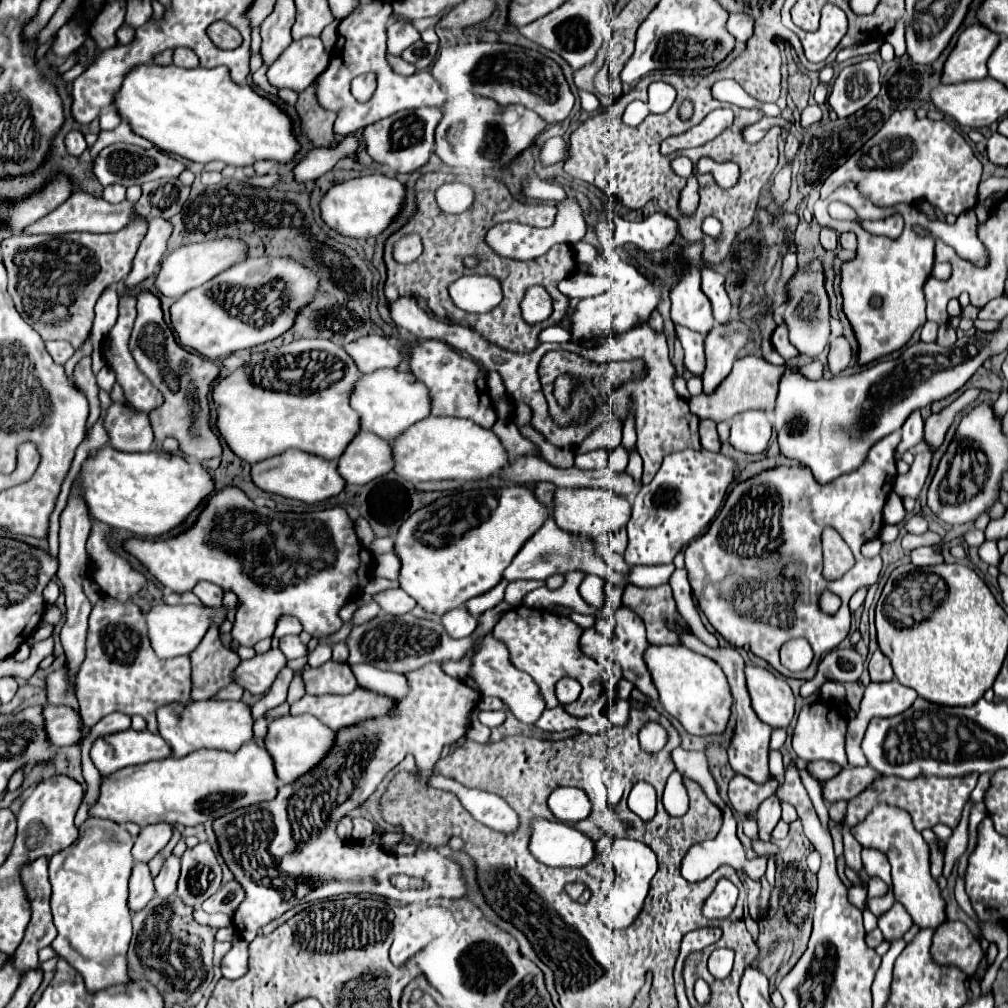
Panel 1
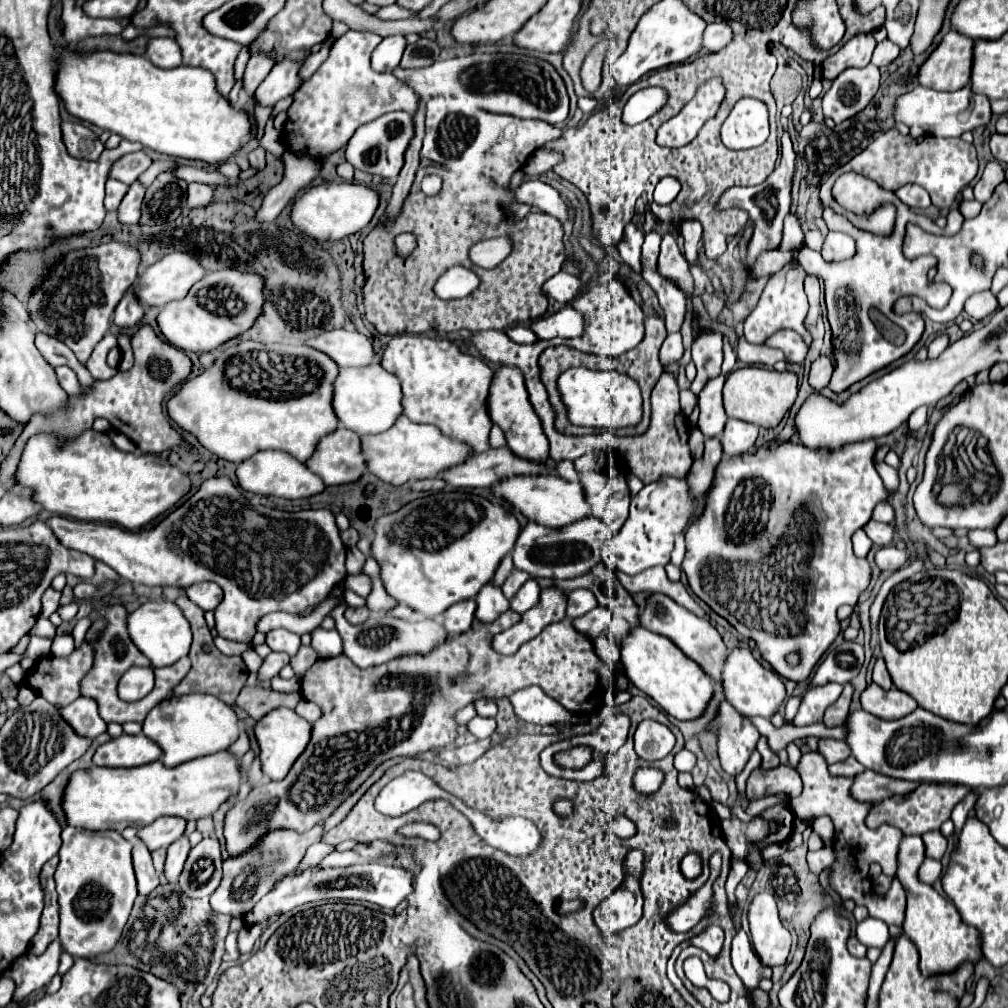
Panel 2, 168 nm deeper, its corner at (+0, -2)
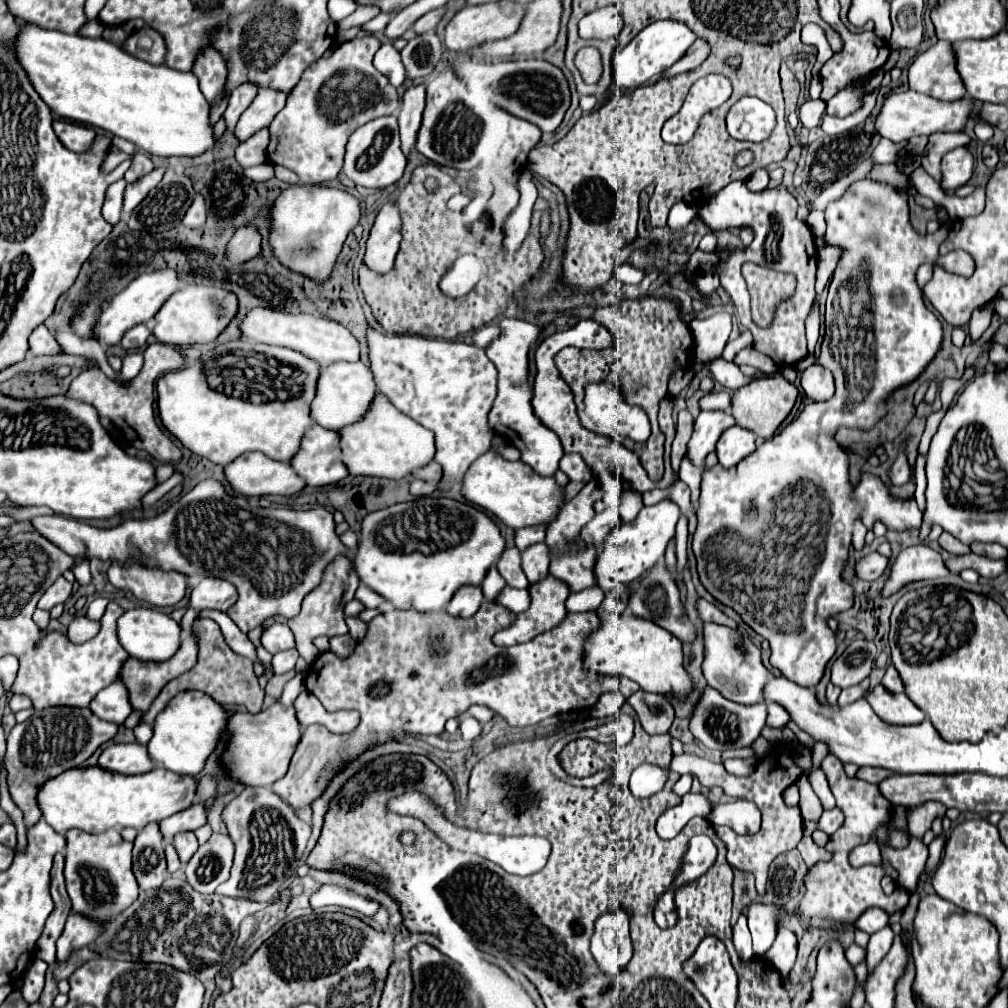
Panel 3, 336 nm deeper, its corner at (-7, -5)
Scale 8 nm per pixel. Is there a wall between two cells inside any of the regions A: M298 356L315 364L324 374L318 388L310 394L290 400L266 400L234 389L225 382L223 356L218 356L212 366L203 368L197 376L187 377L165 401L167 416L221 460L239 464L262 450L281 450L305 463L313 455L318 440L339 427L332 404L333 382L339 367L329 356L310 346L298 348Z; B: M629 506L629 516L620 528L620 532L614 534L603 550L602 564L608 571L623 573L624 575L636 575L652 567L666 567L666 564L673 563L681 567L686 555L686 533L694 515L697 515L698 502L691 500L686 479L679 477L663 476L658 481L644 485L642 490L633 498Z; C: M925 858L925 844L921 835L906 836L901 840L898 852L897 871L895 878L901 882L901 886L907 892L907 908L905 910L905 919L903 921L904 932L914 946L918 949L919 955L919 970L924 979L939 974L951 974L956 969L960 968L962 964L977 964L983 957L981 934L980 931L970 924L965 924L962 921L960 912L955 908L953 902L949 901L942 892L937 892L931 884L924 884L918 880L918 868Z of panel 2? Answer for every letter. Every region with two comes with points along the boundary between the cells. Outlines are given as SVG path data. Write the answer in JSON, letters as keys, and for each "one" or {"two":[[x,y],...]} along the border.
{"A":"one","B":{"two":[[684,530],[673,540],[673,547],[669,556],[670,562]]},"C":"one"}

